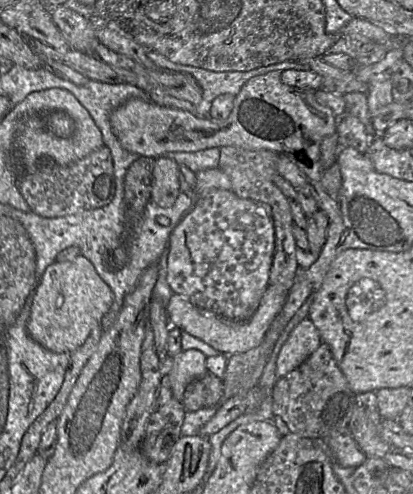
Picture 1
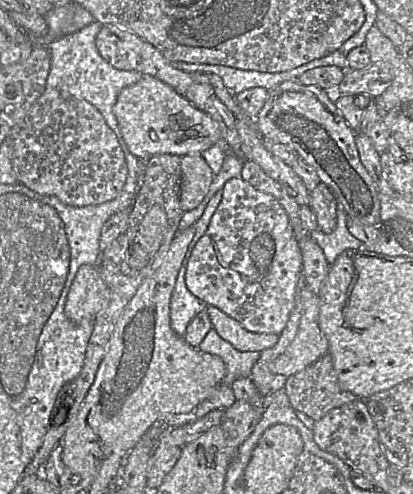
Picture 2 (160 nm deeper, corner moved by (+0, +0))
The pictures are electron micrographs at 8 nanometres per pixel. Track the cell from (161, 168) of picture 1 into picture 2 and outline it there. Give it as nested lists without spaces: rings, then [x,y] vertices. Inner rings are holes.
[[[196,154],[181,159],[180,208],[188,212],[206,197],[215,174],[201,156]]]

